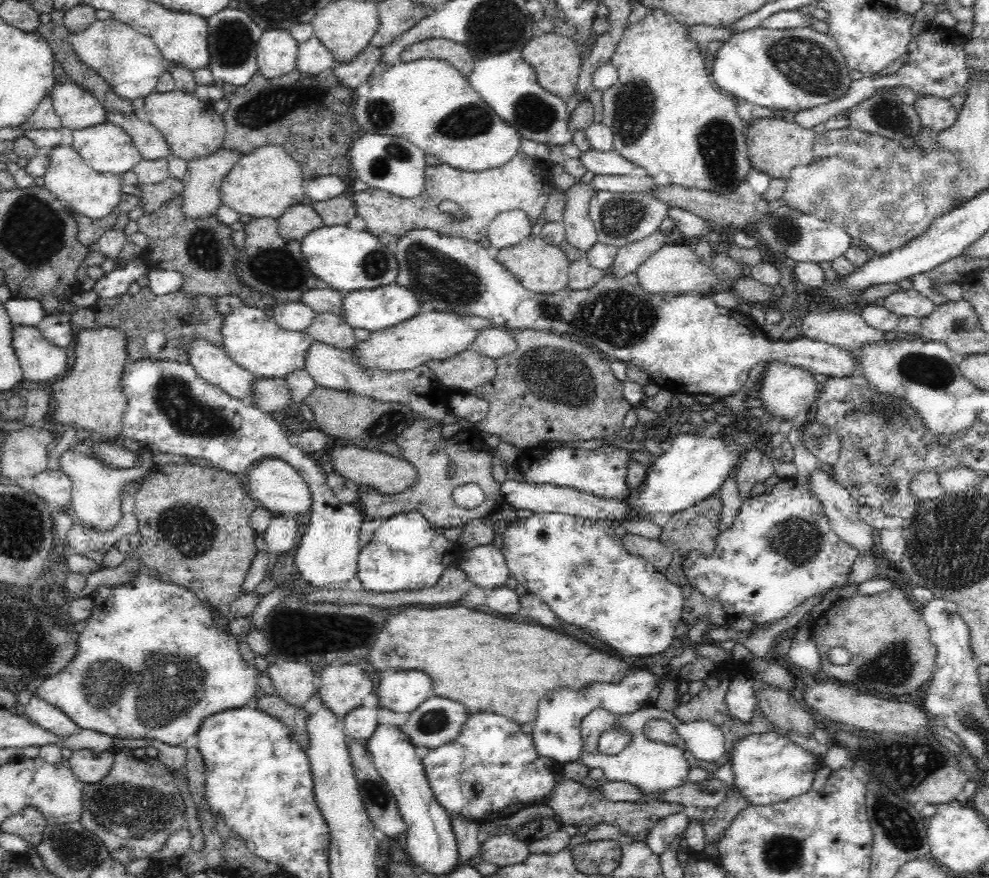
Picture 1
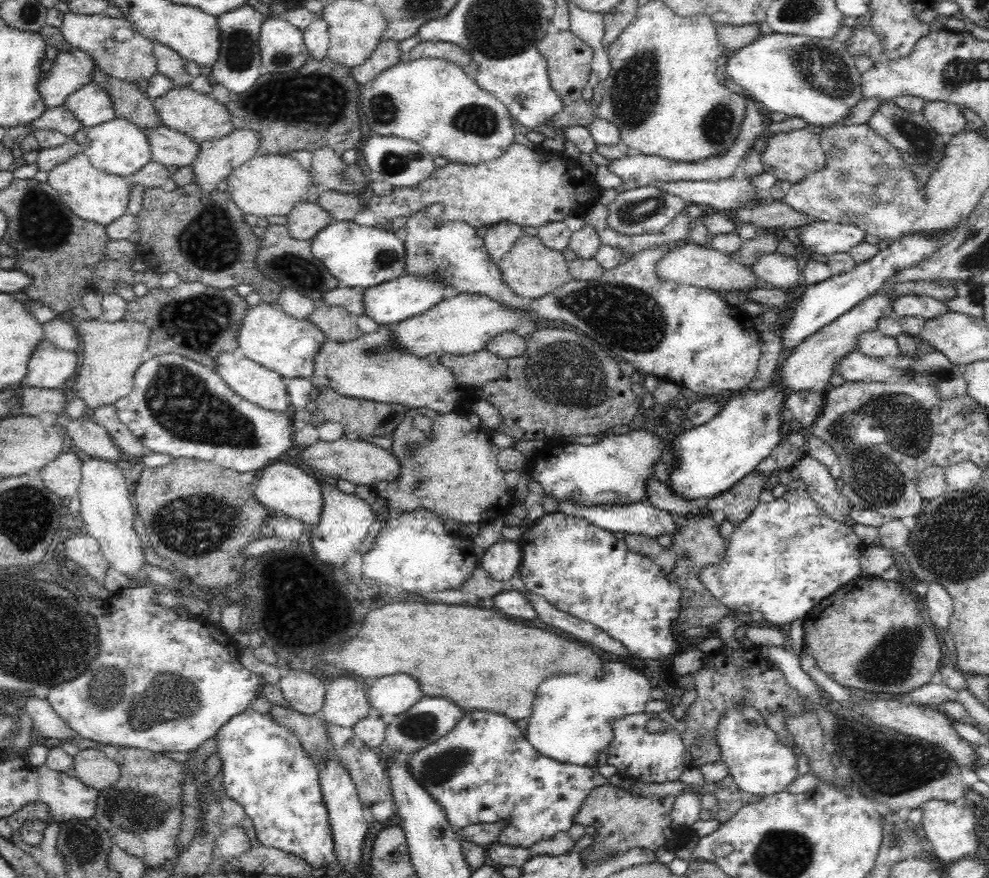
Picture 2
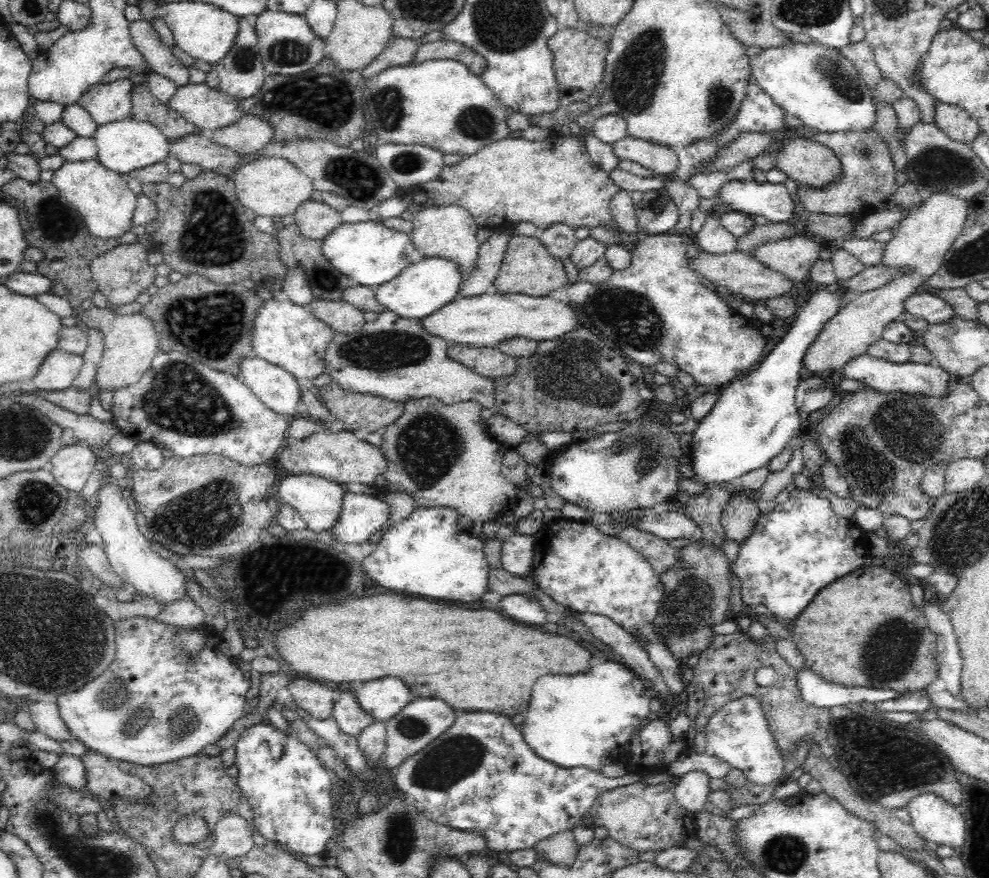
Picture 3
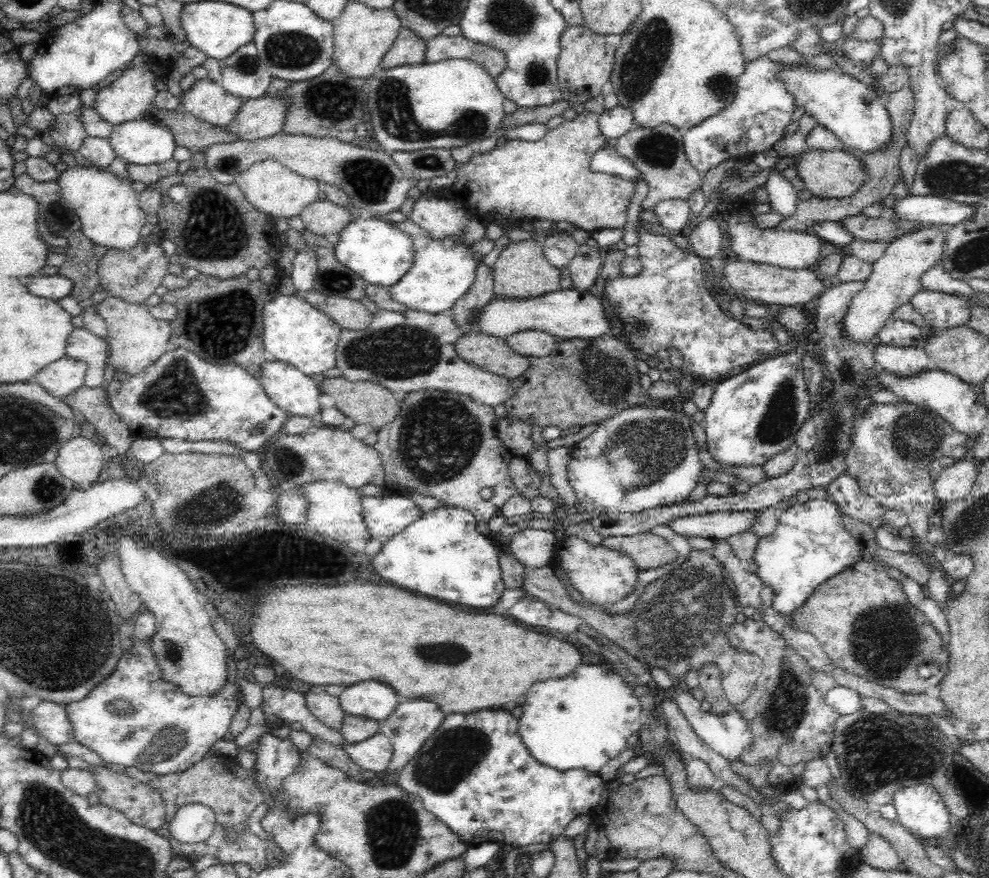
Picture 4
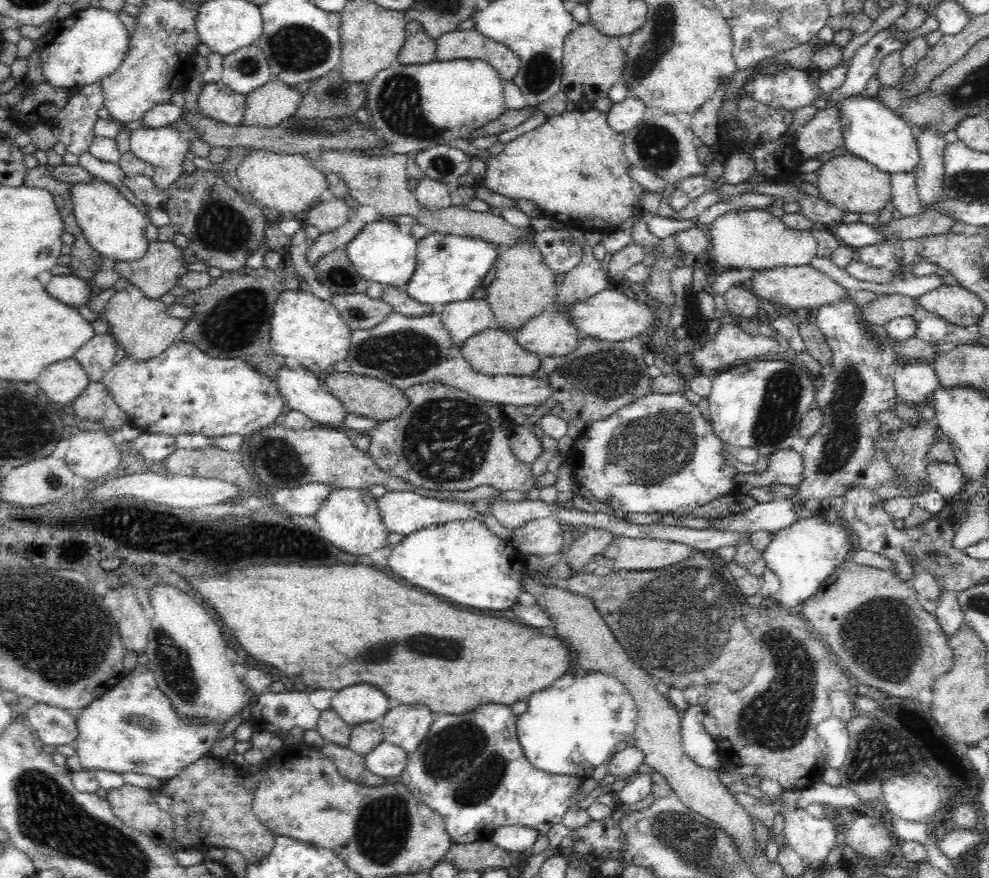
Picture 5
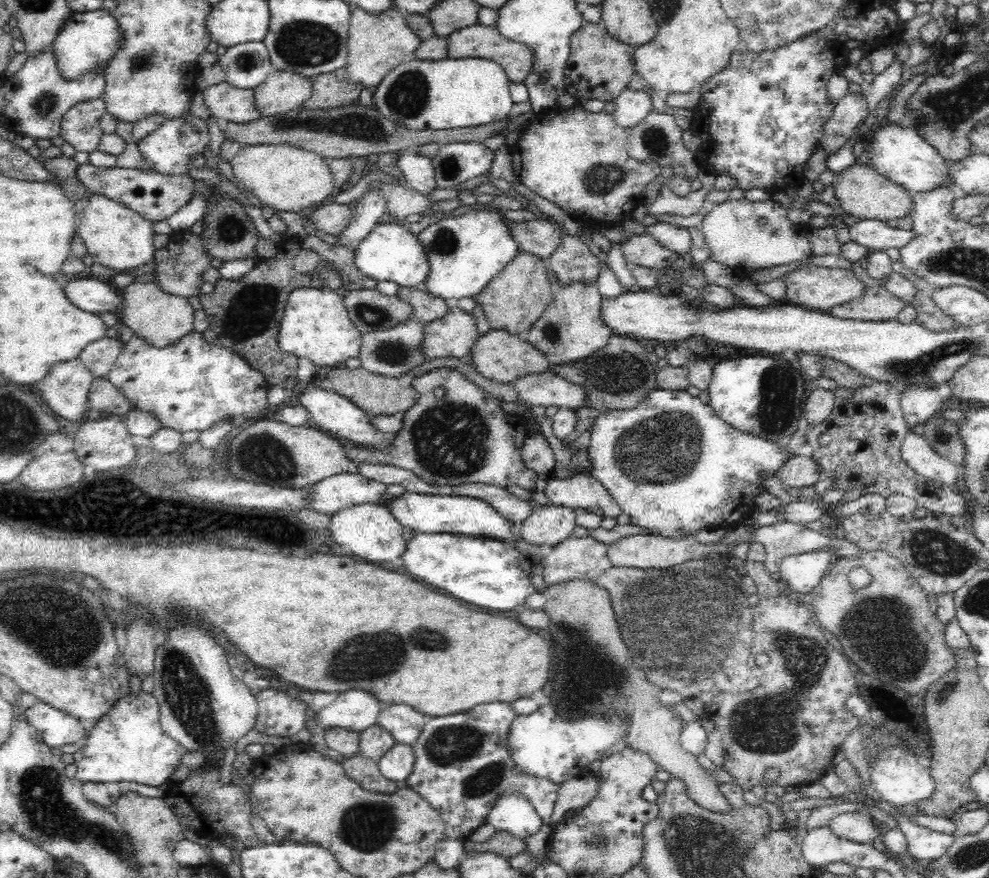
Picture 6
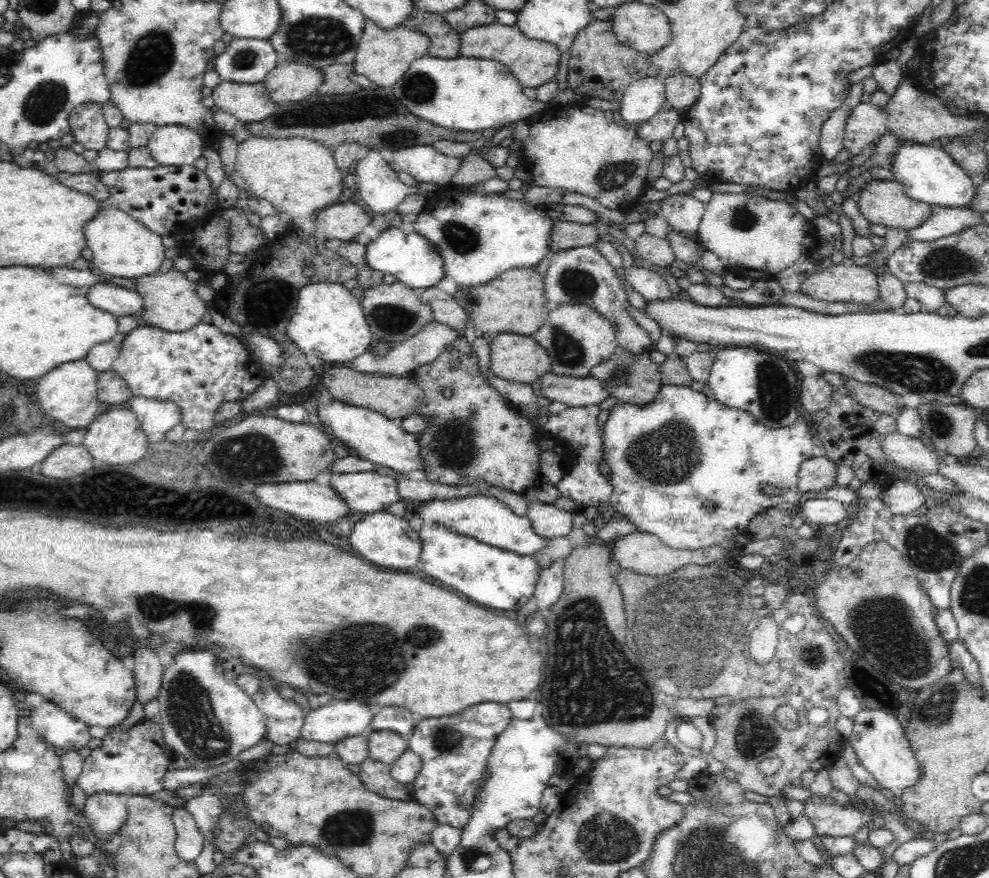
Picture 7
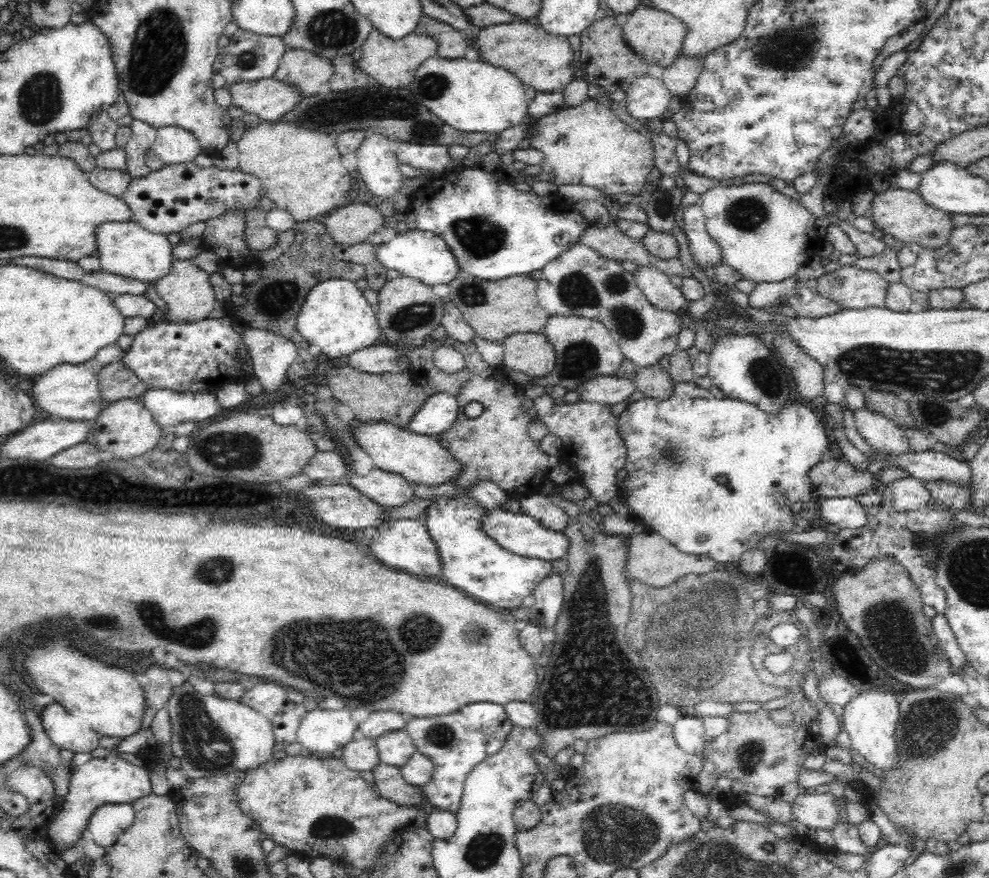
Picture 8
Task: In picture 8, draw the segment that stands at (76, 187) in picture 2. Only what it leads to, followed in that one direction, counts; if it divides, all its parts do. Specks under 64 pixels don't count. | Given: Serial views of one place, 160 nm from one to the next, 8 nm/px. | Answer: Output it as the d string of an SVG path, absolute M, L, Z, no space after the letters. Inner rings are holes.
M136 221L104 222L95 236L102 271L150 284L160 281L171 270L173 248L167 236L146 231Z

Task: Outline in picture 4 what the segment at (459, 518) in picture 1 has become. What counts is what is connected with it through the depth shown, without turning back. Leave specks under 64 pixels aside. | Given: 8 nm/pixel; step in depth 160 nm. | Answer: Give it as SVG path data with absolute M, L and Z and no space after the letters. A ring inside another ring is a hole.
M416 390L416 392L404 394L402 397L403 406L399 412L398 418L378 430L378 439L373 446L383 460L383 467L386 472L394 475L394 489L397 489L398 491L405 489L408 490L408 493L416 491L418 494L422 494L422 496L431 496L432 498L435 498L443 505L468 510L474 515L474 518L480 522L488 522L494 515L500 514L505 502L516 495L517 492L510 477L508 477L508 466L510 460L514 456L510 454L510 451L503 446L503 443L500 442L500 439L497 437L495 431L496 415L494 415L493 407L476 402L468 395L445 393L444 390Z

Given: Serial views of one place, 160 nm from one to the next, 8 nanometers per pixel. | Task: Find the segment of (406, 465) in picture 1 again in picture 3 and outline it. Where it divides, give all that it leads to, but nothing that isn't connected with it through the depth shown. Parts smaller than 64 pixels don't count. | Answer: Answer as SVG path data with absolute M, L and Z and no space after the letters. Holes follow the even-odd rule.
M344 430L332 434L314 433L283 449L280 464L288 474L312 474L342 486L350 482L371 485L377 476L387 472L387 458L380 447L358 441L352 432Z

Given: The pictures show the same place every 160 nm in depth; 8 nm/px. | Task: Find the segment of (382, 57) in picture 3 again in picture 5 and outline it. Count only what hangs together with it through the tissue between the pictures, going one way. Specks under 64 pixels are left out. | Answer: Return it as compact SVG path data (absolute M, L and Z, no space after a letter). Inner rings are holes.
M408 21L405 28L403 48L400 49L396 60L404 65L426 64L434 61L434 50L436 50L434 39L424 32L418 22Z

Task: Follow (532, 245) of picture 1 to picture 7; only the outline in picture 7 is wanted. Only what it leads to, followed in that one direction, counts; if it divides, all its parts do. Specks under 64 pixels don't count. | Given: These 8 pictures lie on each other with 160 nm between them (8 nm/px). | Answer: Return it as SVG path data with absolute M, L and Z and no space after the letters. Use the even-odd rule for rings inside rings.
M534 267L511 269L483 286L456 290L453 300L472 318L475 336L492 337L504 332L531 336L544 324L550 312L545 298L544 276Z

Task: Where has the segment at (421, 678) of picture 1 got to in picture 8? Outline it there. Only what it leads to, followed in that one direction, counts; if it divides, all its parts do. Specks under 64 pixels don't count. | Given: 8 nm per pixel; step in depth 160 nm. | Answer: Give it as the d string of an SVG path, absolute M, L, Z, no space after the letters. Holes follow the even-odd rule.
M344 707L341 710L310 710L303 717L297 733L297 742L310 754L330 756L354 739L360 726Z

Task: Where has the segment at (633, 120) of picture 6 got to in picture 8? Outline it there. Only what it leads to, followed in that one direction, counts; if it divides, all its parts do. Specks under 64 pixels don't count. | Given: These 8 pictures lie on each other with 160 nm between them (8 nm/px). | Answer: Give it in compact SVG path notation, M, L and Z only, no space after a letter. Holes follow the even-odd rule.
M647 74L634 79L625 94L623 103L628 114L642 122L658 118L668 108L672 97L662 78L654 78Z

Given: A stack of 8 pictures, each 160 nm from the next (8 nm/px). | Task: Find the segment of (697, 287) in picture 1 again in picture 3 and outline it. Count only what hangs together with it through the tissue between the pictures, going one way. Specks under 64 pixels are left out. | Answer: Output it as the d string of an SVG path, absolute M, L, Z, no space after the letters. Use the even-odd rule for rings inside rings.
M699 250L694 258L688 258L687 263L700 278L706 278L717 288L725 287L731 294L742 295L750 302L764 303L768 298L781 297L794 288L791 280L780 275L778 271L770 270L750 255L738 251L729 254L709 254Z

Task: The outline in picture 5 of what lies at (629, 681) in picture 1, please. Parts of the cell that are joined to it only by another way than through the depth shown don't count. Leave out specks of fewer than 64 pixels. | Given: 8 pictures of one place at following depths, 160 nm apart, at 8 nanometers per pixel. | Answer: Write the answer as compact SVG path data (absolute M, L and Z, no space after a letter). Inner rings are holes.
M604 672L574 678L566 688L546 688L528 698L526 712L517 720L517 738L532 766L554 775L571 775L582 780L590 779L594 771L605 765L620 742L633 737L637 719L637 705L632 695L617 678Z

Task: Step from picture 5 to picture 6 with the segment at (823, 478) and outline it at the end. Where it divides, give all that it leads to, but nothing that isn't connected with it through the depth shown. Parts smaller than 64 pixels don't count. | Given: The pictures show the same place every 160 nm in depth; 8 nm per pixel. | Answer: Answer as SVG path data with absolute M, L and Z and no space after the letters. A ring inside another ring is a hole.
M864 378L864 384L856 388L836 387L832 390L834 404L830 416L819 422L805 437L813 448L812 459L818 465L819 477L826 477L832 481L830 489L860 490L861 494L877 494L885 499L890 495L901 494L912 498L917 507L924 507L931 513L940 513L948 516L964 516L969 512L965 496L955 492L951 486L938 481L930 482L925 476L912 470L911 466L902 458L901 444L909 432L903 410L901 409L901 389L887 382L877 381L873 378Z

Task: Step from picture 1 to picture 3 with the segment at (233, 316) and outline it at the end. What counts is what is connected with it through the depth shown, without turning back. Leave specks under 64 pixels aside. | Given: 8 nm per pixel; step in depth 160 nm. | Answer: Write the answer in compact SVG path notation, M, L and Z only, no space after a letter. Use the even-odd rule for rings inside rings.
M286 298L264 300L252 326L252 349L257 358L280 366L299 382L310 382L325 372L325 350L335 332L332 327L317 319L308 308L292 303Z

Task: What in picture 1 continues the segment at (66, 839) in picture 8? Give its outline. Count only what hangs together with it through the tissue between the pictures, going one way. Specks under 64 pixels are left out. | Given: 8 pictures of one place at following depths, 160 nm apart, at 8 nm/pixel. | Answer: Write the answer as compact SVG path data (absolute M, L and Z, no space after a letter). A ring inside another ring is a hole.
M139 569L134 572L129 581L120 585L97 585L90 593L89 598L93 601L93 607L88 618L88 624L80 634L80 650L76 652L74 662L68 668L64 668L60 674L54 674L52 678L42 680L36 687L36 694L39 698L53 704L56 709L62 710L66 716L76 723L79 729L92 730L95 733L112 736L114 739L158 739L164 744L177 747L185 742L186 738L195 736L207 717L212 717L212 714L224 710L243 708L251 700L254 700L256 691L259 690L256 682L257 670L243 659L236 637L230 634L224 626L214 624L214 614L204 606L201 598L198 598L185 585L178 585L164 578L156 579L155 573Z

